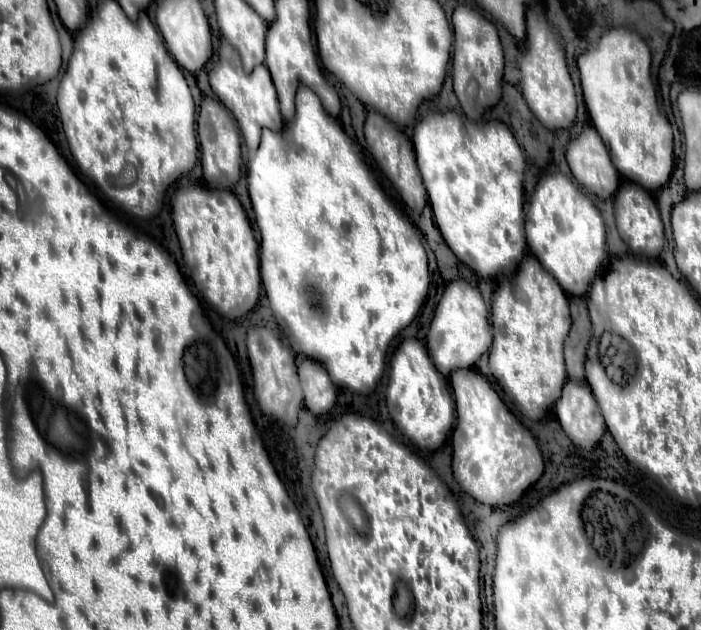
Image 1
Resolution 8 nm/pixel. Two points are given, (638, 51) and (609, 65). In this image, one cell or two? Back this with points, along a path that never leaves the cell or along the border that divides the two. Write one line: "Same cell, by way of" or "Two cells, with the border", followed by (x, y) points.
Same cell, by way of (621, 52)

